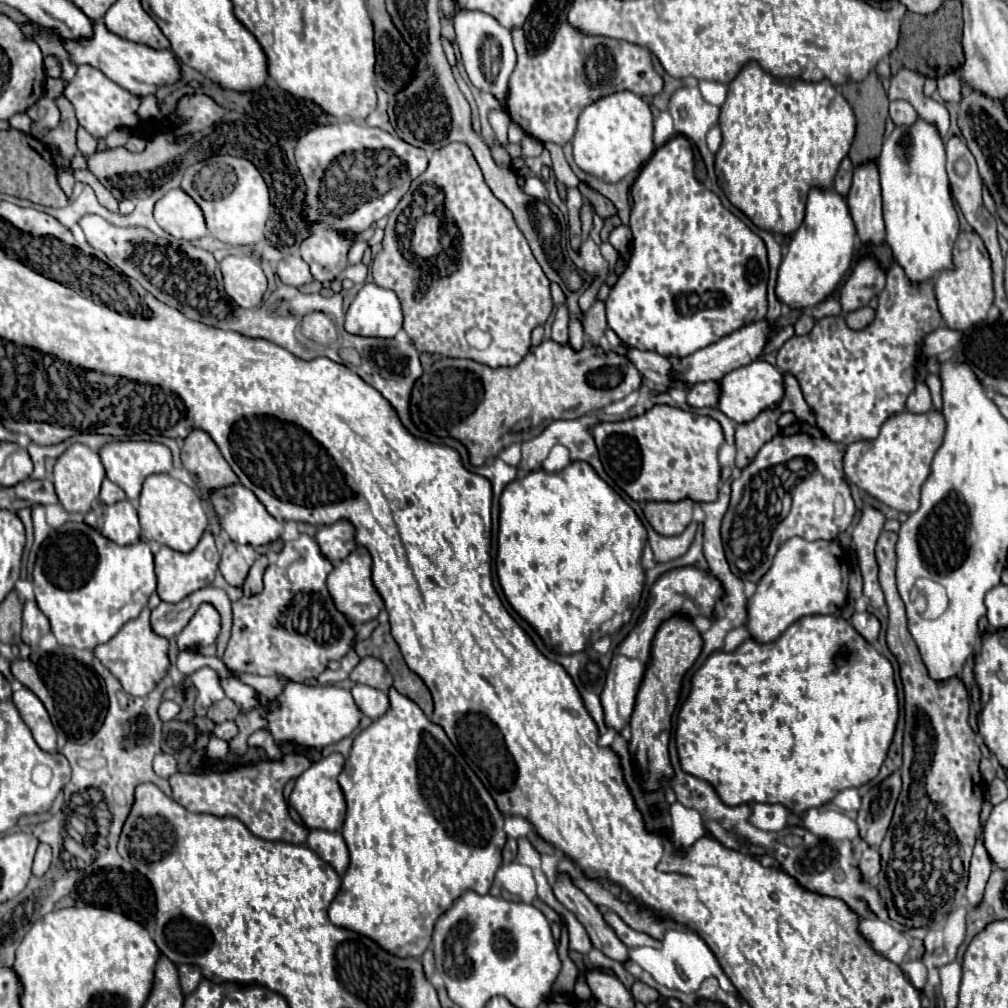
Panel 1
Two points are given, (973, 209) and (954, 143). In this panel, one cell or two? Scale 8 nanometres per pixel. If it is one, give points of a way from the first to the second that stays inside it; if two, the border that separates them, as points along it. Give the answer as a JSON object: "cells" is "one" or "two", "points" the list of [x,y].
{"cells":"one","points":[[950,169]]}

